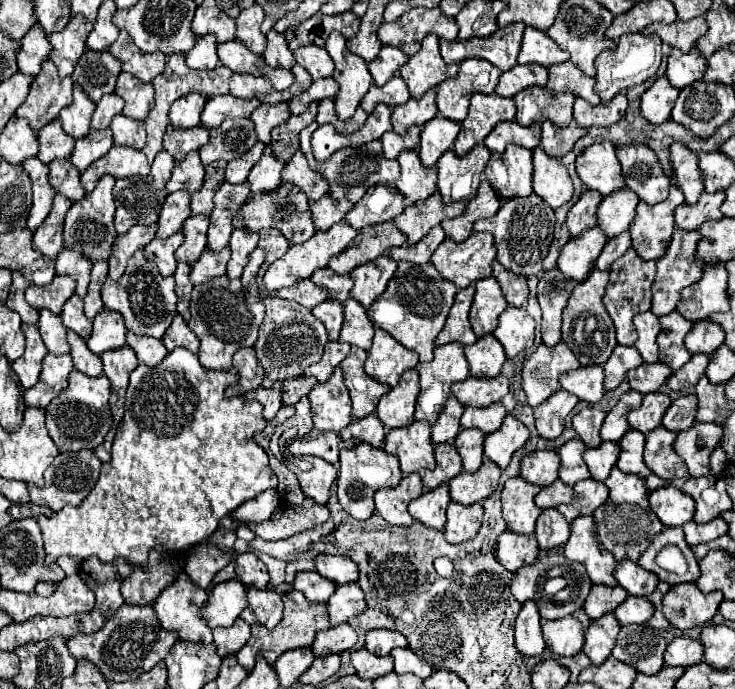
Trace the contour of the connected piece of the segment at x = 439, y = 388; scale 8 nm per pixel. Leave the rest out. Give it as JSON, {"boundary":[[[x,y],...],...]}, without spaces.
{"boundary":[[[451,342],[451,344],[445,344],[445,346],[437,346],[433,360],[429,364],[419,364],[417,372],[419,372],[421,392],[417,396],[415,420],[427,420],[429,424],[433,424],[437,420],[441,408],[445,406],[445,400],[451,394],[451,384],[469,378],[469,364],[467,364],[467,358],[463,354],[463,344]]]}

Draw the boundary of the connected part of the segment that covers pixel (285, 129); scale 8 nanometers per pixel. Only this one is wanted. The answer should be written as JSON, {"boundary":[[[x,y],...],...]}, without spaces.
{"boundary":[[[311,102],[303,114],[291,116],[285,124],[273,128],[271,132],[271,150],[277,158],[287,160],[299,148],[299,132],[307,128],[317,116],[317,102]]]}

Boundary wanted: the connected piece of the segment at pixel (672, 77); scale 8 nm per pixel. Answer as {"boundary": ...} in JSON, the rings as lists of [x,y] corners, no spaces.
{"boundary":[[[679,48],[669,50],[667,58],[667,78],[675,88],[685,88],[695,80],[703,78],[707,60],[697,52],[697,48],[689,52],[681,52]]]}

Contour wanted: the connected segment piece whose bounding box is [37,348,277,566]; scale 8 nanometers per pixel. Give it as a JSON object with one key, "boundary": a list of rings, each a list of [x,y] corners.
{"boundary":[[[175,348],[173,352],[169,352],[163,362],[159,362],[157,366],[145,366],[139,364],[131,378],[129,378],[129,388],[127,388],[127,398],[125,398],[125,416],[117,428],[115,440],[113,440],[113,460],[109,464],[101,466],[101,476],[95,484],[95,488],[91,490],[91,494],[83,500],[81,506],[63,506],[59,512],[55,512],[53,516],[39,516],[39,528],[43,532],[43,542],[45,542],[45,564],[53,564],[59,556],[67,554],[67,556],[77,556],[81,560],[89,558],[89,556],[97,556],[103,562],[113,562],[117,556],[127,558],[133,566],[145,566],[147,554],[151,548],[155,546],[165,546],[169,550],[183,550],[183,548],[191,548],[195,544],[201,544],[205,538],[209,538],[217,528],[219,528],[219,520],[227,514],[231,514],[237,506],[241,506],[245,500],[255,498],[257,494],[269,490],[269,488],[277,488],[277,476],[273,474],[273,470],[269,468],[269,458],[265,454],[265,450],[253,440],[253,434],[257,430],[263,430],[267,426],[267,420],[263,418],[263,408],[257,400],[245,400],[243,396],[237,398],[227,398],[225,396],[225,388],[229,384],[237,382],[237,374],[233,372],[223,372],[223,370],[207,370],[201,366],[199,358],[185,350],[185,348]]]}

